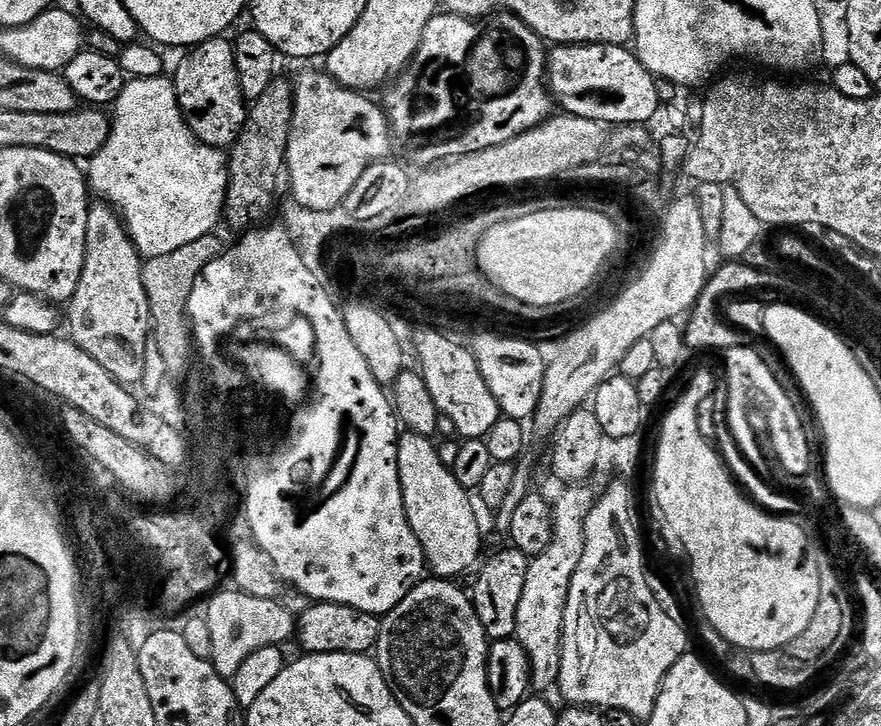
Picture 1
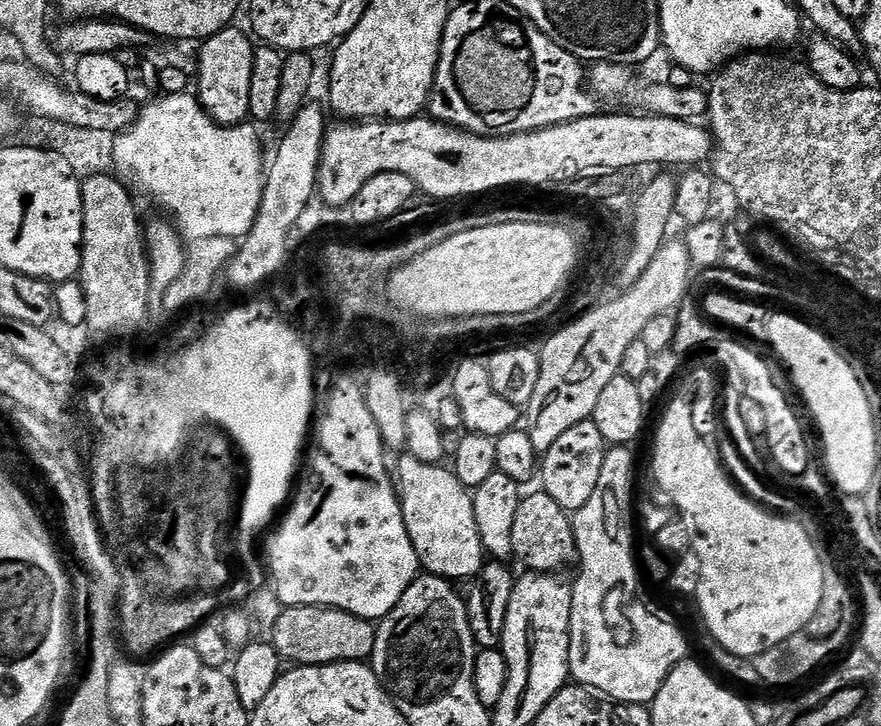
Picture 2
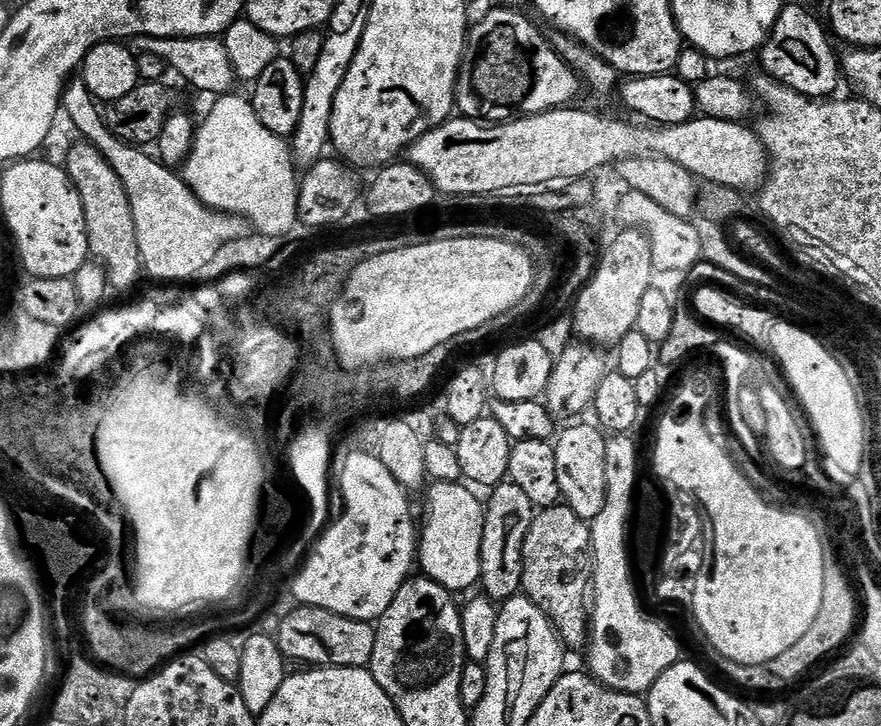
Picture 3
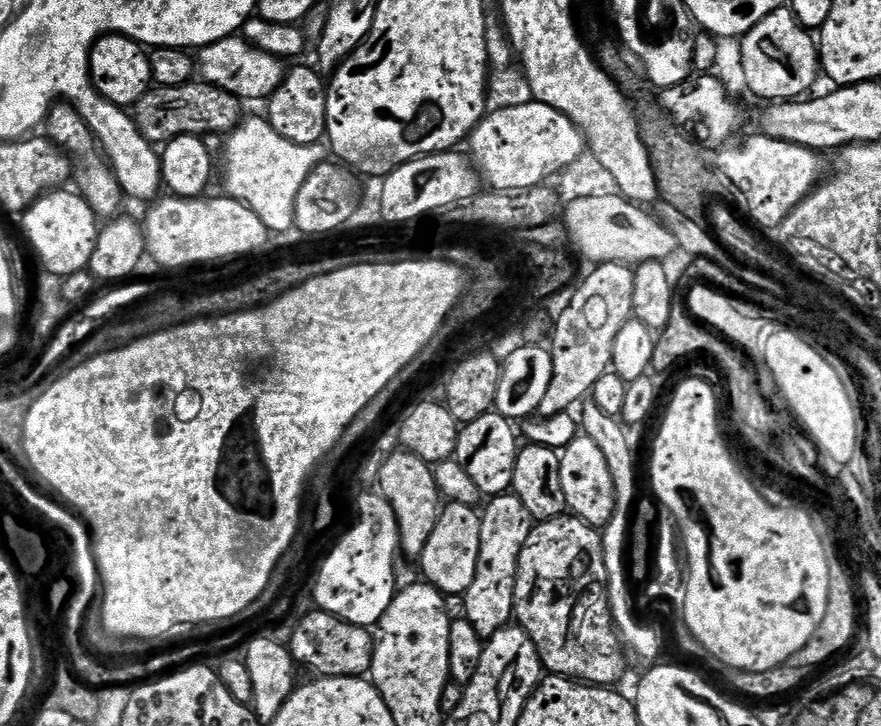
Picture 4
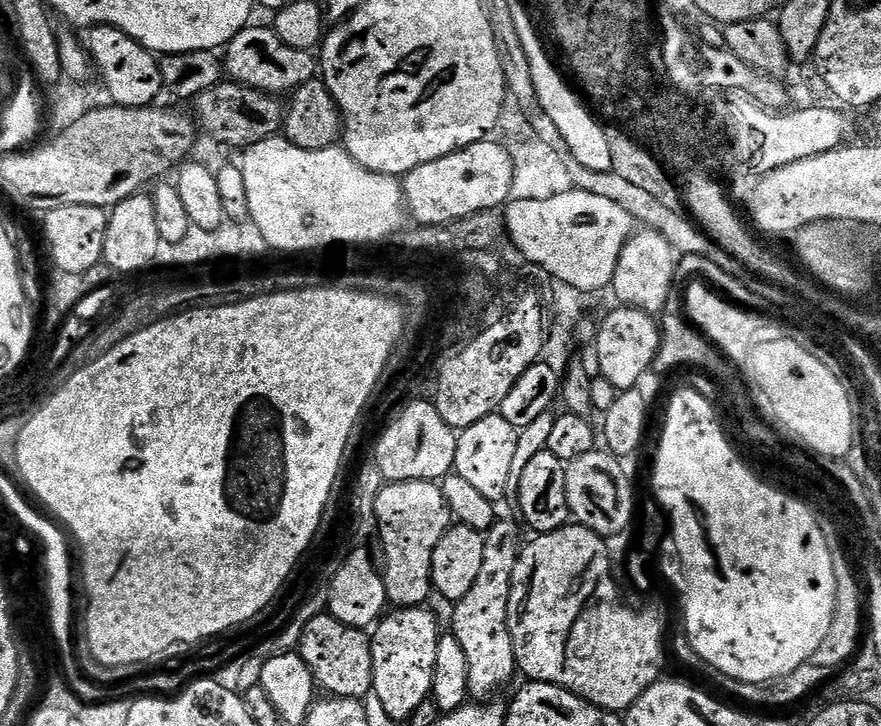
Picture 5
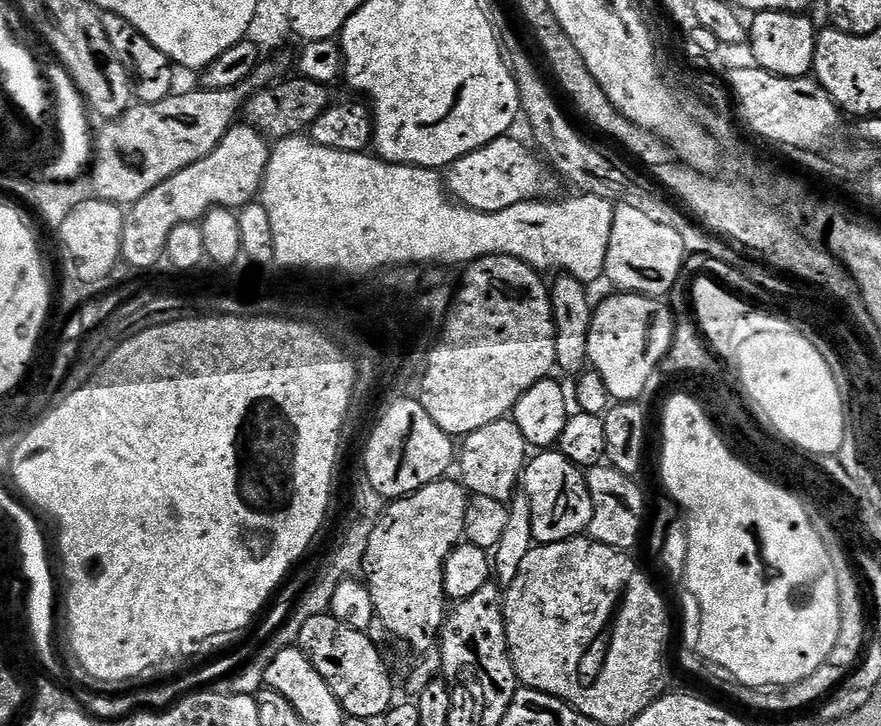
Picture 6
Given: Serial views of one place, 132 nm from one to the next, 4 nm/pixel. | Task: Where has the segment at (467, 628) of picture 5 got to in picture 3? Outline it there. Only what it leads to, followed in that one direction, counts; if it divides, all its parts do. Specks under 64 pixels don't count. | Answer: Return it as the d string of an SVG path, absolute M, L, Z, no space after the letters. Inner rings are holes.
M497 484L487 493L482 530L482 570L479 587L491 600L503 602L521 591L524 583L524 543L532 525L534 506L518 486Z

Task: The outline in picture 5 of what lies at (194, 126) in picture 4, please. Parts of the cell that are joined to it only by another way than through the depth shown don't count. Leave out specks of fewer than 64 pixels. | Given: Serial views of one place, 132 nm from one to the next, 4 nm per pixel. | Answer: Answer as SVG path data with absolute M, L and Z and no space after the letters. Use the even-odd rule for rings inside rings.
M221 82L216 88L206 90L194 101L195 119L199 127L204 128L220 144L228 148L246 150L258 142L268 140L283 129L286 119L286 108L270 92L262 92L237 82Z

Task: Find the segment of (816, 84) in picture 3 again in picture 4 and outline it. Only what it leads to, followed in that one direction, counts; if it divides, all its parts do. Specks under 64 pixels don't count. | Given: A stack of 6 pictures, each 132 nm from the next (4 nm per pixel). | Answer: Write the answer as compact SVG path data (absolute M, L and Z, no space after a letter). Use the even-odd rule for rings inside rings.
M791 7L774 10L758 22L740 40L745 89L761 96L764 102L783 102L807 97L821 75L817 41L809 29L800 24Z

